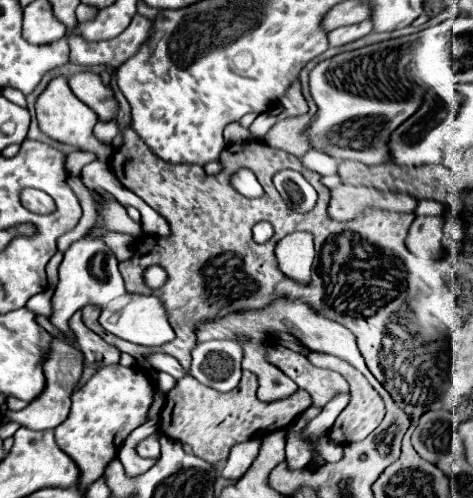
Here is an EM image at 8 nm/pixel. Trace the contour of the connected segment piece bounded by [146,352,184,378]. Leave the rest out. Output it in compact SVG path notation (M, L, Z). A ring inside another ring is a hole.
M152 352L152 354L148 354L148 356L146 356L146 362L150 364L150 368L154 368L154 370L162 370L162 372L168 372L168 374L170 374L170 376L174 376L174 378L184 376L182 366L180 366L172 356L168 356L168 354Z

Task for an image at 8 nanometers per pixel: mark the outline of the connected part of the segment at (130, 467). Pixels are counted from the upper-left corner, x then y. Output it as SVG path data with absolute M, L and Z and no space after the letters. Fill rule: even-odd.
M158 418L148 420L133 430L118 451L119 459L129 477L135 477L146 472L156 463L156 460L141 458L135 451L138 443L144 440L144 435L156 432L156 425L160 425Z

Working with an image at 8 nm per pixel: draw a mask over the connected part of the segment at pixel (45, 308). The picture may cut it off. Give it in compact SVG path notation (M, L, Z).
M46 290L46 292L38 292L32 296L32 300L26 302L26 308L36 312L36 314L44 314L44 316L50 316L50 298L52 298L52 290Z

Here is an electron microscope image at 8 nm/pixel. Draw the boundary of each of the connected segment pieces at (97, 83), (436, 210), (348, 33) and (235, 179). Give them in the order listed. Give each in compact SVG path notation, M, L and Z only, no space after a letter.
M94 72L74 74L68 78L68 84L70 84L72 92L98 114L100 120L114 118L114 114L118 110L114 92L102 84L98 74L94 74Z
M422 200L422 202L418 202L414 214L418 214L418 216L438 216L438 214L442 214L442 204L438 204L434 200Z
M364 20L360 24L352 24L352 26L340 26L332 32L328 32L328 42L330 42L330 46L342 46L342 44L348 44L348 42L354 42L354 40L366 36L370 30L372 30L370 20Z
M248 168L236 170L236 172L230 176L230 184L232 184L232 188L234 188L238 194L242 194L242 196L246 196L246 198L258 198L258 196L262 196L262 192L264 192L262 186L258 184L254 172L248 170Z

